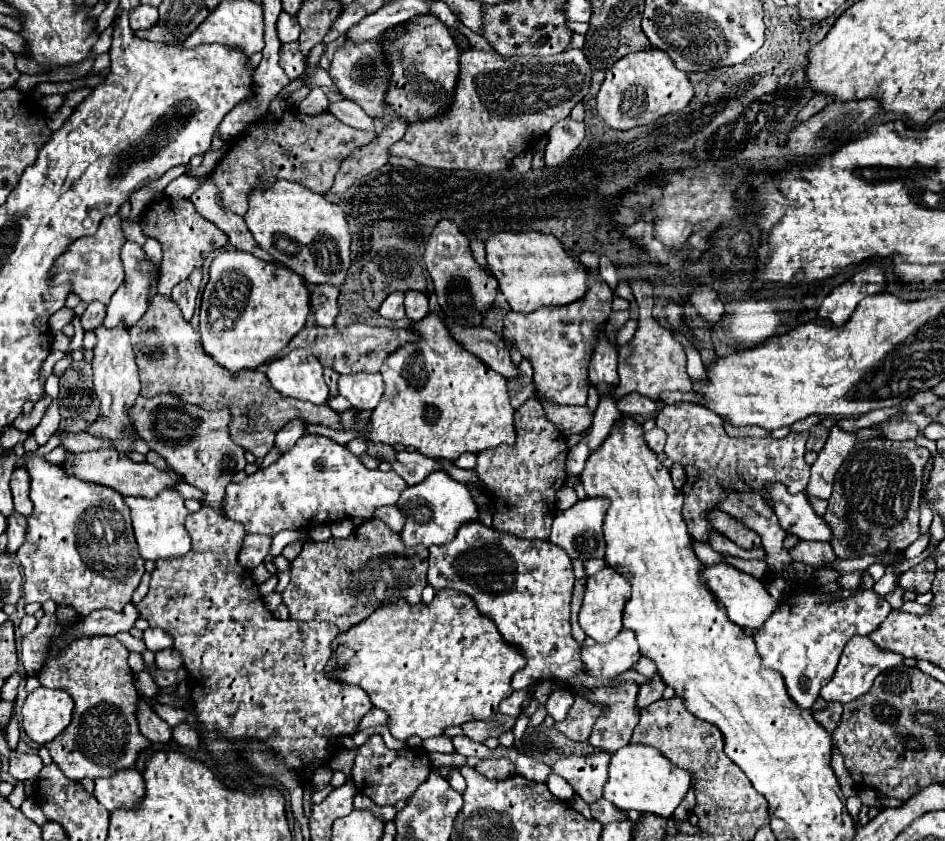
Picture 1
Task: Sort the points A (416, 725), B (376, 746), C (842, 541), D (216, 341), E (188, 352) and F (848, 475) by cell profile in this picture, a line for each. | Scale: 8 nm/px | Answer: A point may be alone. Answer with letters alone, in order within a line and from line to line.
A
B
C F
D
E

